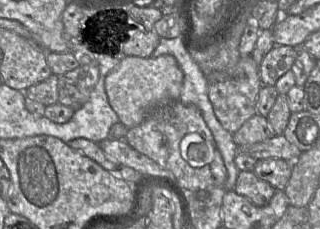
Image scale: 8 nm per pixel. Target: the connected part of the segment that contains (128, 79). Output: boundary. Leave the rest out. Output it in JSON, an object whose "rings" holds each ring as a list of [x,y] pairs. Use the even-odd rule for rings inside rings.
{"rings":[[[172,55],[142,58],[137,56],[123,56],[118,65],[105,77],[105,91],[111,108],[119,118],[119,122],[128,129],[141,124],[147,117],[147,113],[156,106],[162,106],[168,102],[179,101],[182,91],[184,74],[176,59]]]}

